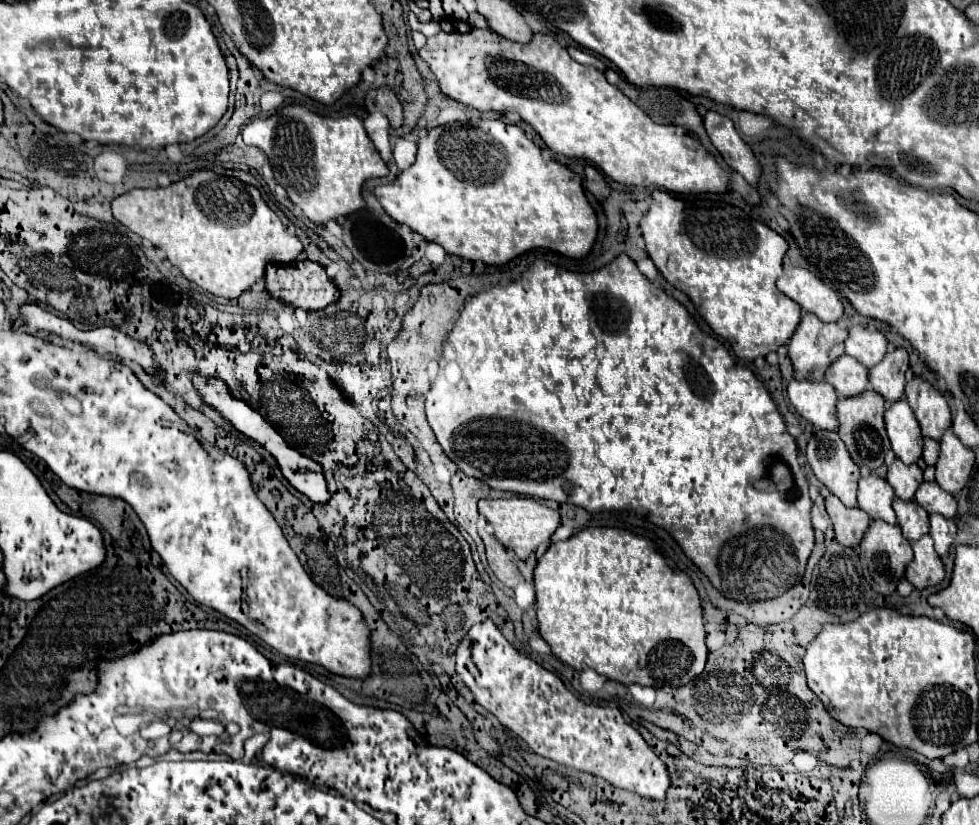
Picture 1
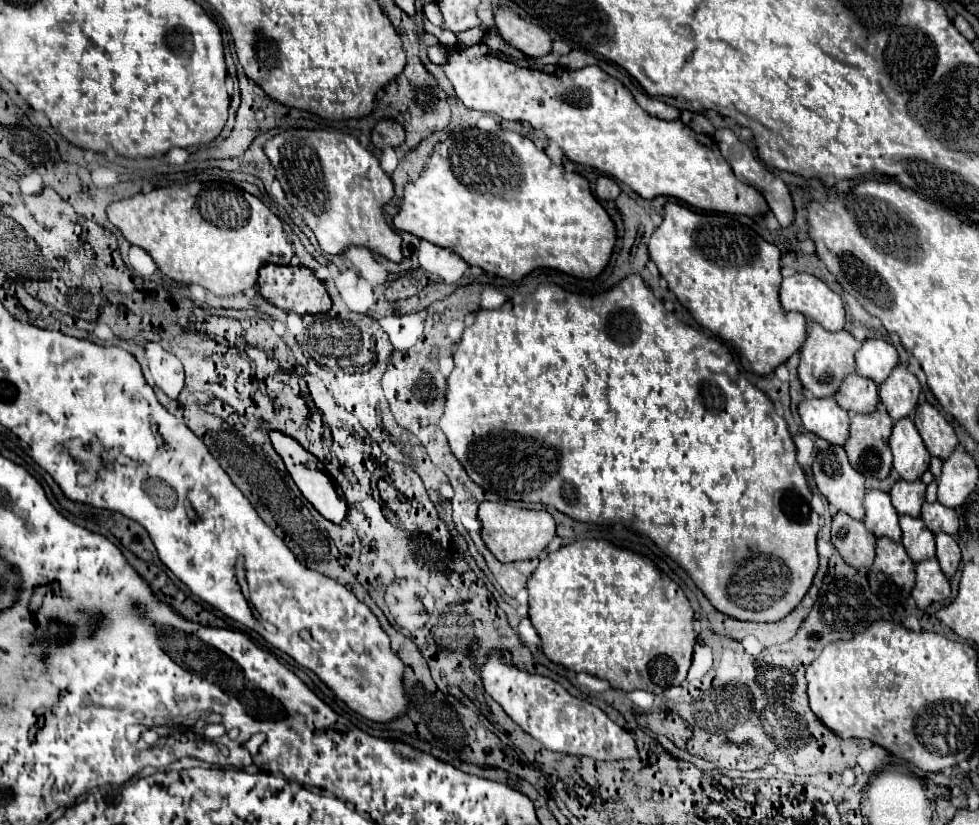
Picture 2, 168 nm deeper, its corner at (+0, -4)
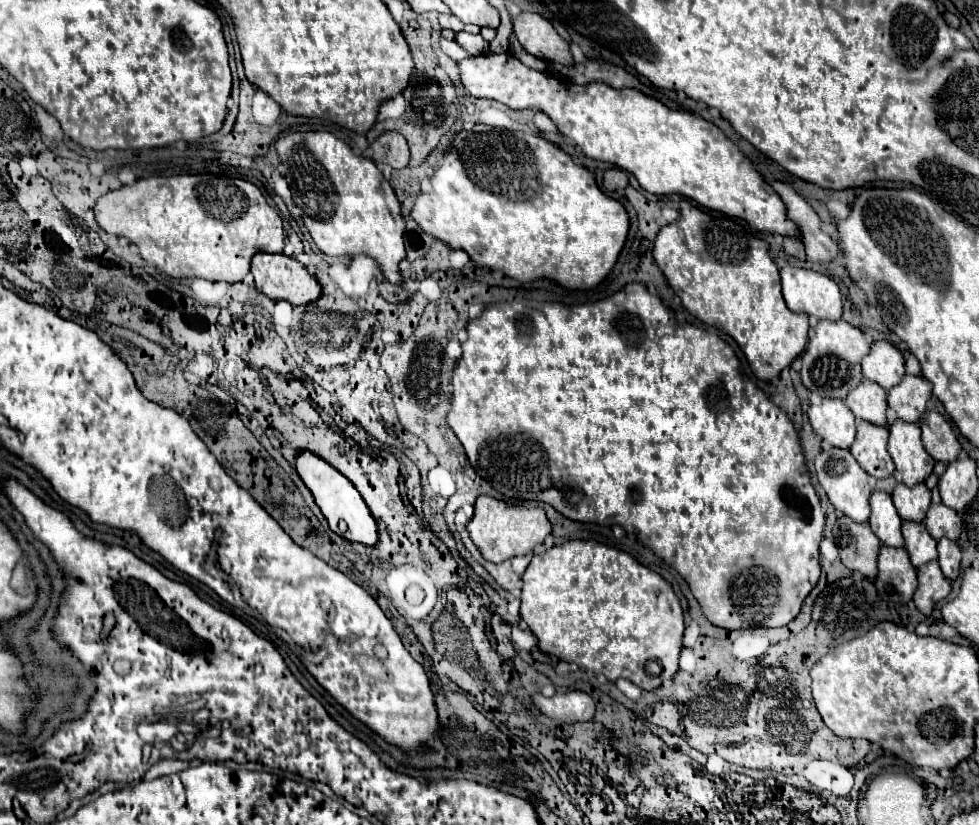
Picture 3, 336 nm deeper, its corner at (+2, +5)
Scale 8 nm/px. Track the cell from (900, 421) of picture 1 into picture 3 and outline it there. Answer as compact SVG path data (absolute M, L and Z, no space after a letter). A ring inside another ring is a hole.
M902 420L892 424L888 452L906 486L922 484L932 474L934 460L930 458L930 454L926 454L922 446L918 424L906 424Z

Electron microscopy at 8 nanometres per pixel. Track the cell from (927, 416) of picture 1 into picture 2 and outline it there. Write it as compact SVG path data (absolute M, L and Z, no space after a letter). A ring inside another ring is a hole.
M920 401L914 411L914 423L924 439L930 455L946 459L950 451L956 447L958 439L954 427L946 421L946 417L928 401Z

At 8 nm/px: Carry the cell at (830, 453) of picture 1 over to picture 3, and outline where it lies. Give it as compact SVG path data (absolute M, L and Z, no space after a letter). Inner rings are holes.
M840 448L822 450L816 456L814 464L816 464L816 472L818 472L818 482L824 488L832 506L840 514L852 518L854 522L868 522L868 518L870 518L868 498L872 494L872 488L870 488L870 482L868 482L868 474L858 466L858 462L850 454L850 450L840 450Z

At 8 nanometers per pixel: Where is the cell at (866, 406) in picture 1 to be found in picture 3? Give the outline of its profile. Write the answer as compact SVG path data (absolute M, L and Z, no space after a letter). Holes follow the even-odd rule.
M858 420L856 442L850 446L850 452L856 462L876 480L894 474L894 462L886 450L886 434L888 428L880 428L870 422Z

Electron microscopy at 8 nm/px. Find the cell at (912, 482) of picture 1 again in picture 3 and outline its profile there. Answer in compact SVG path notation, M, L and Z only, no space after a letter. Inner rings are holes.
M898 484L892 494L892 500L902 520L922 522L930 508L930 490L926 488L926 484L912 486L912 488Z

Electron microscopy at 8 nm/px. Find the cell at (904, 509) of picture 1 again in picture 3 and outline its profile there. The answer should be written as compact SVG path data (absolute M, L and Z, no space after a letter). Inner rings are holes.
M902 522L902 534L906 540L904 548L908 550L910 560L916 568L938 558L936 540L928 534L928 530L922 522Z

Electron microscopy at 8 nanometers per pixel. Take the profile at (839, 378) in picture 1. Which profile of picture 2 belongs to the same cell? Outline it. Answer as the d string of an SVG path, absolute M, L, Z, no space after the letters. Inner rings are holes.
M850 373L844 377L840 389L836 391L834 399L844 407L848 413L868 413L876 409L878 403L878 385L858 373Z

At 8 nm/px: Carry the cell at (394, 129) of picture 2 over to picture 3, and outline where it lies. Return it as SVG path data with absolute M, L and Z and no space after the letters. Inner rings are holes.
M386 132L370 146L370 158L376 164L388 164L396 170L406 168L410 160L408 142L398 132Z

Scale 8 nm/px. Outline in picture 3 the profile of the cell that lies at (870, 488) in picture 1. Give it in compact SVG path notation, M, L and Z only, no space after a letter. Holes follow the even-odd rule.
M872 492L870 496L870 506L872 506L872 516L870 516L870 526L874 534L882 540L882 544L892 546L892 548L902 548L904 538L900 532L902 518L898 518L898 512L892 504L890 494L886 492Z

